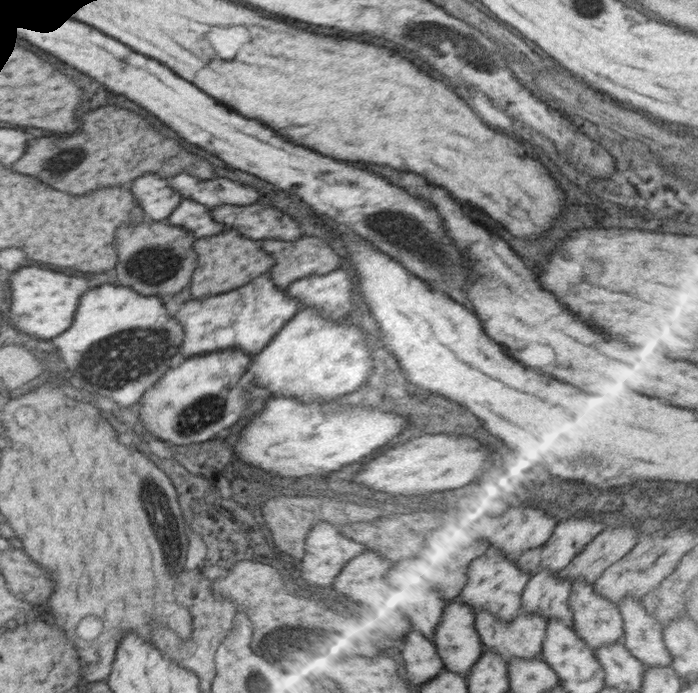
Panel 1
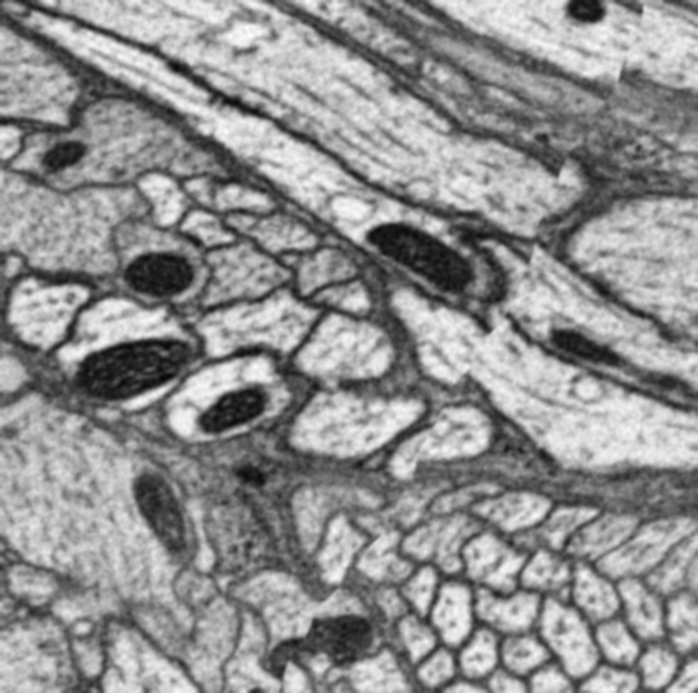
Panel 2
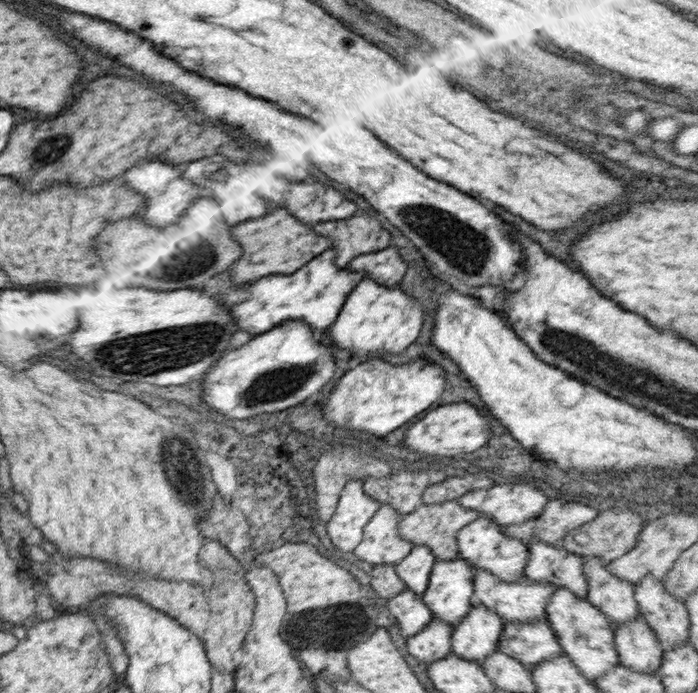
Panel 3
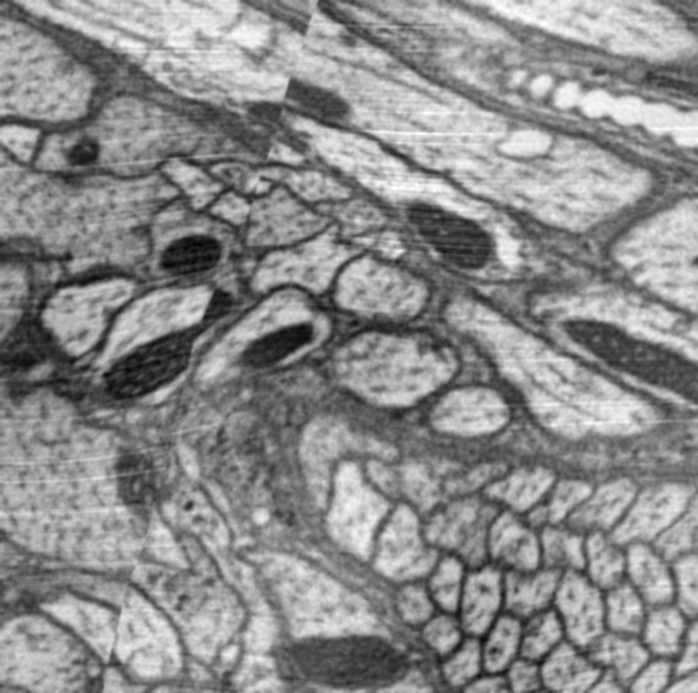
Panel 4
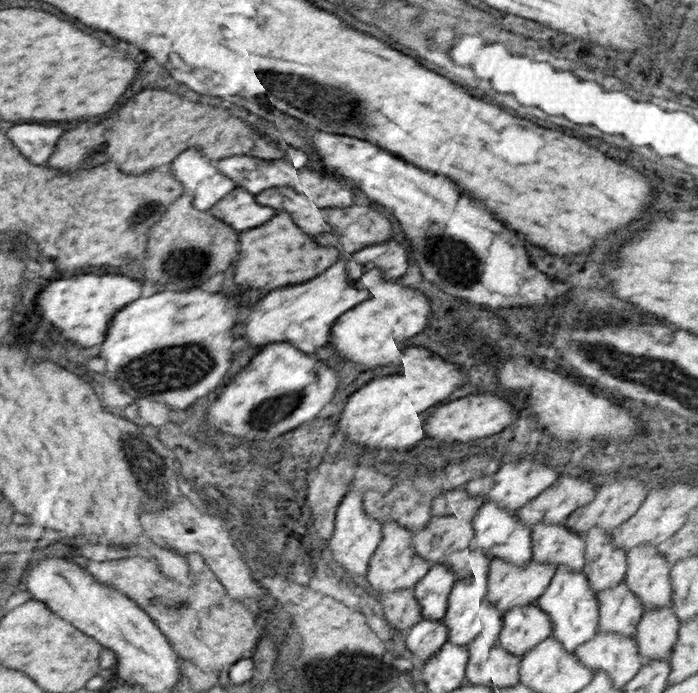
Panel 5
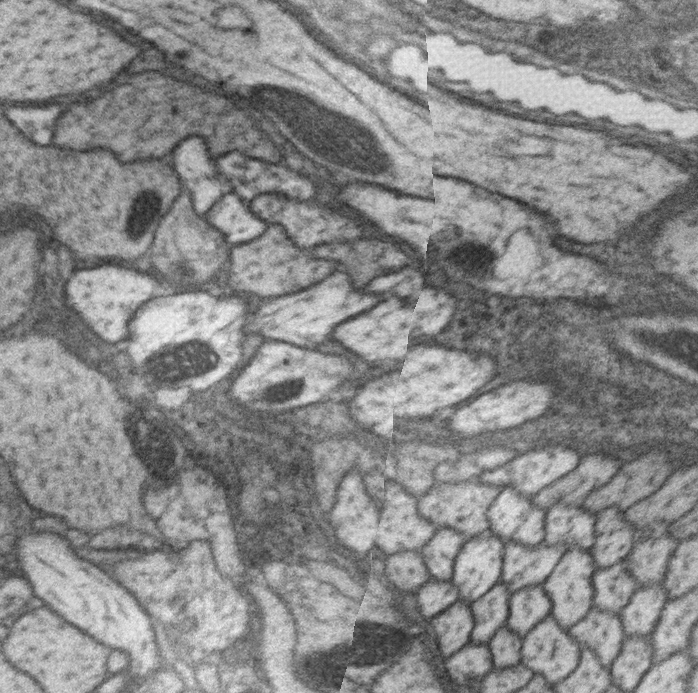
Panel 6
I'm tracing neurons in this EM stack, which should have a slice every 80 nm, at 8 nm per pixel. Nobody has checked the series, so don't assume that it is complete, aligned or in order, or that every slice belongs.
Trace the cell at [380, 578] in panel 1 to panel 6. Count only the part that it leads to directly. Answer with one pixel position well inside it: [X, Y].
[402, 529]

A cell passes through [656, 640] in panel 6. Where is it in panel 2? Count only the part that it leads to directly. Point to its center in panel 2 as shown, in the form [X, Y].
[695, 671]

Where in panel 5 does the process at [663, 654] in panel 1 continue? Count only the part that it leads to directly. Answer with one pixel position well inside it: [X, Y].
[649, 576]

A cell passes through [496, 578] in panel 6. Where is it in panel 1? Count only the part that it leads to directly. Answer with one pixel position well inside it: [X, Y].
[459, 646]

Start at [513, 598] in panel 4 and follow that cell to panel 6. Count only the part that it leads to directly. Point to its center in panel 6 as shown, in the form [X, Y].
[521, 568]

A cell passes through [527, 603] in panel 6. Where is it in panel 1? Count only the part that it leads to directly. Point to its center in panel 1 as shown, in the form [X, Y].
[528, 680]

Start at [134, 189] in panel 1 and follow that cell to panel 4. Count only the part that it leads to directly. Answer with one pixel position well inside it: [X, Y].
[200, 187]

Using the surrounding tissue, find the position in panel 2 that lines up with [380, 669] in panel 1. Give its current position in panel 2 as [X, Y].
[376, 664]

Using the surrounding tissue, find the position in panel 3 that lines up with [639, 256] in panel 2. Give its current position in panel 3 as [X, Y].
[627, 256]

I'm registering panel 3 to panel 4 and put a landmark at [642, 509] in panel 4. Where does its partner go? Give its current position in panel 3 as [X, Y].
[654, 533]

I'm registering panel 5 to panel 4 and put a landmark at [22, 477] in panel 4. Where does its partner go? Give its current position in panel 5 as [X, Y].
[33, 458]

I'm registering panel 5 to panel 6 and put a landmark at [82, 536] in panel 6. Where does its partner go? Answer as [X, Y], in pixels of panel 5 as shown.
[71, 531]

